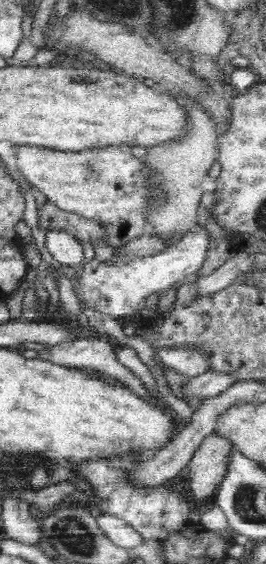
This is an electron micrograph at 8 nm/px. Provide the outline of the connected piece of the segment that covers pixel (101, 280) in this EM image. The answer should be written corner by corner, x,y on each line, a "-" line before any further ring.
205,227
190,228
171,247
162,253
151,256
135,257
131,260
106,260
98,262
94,257
88,263
82,263
77,275
72,278
72,289
78,301
94,311
106,313
110,317
124,317
132,315
143,309
146,297
154,293
165,292
184,277
189,276
201,267
206,257
207,248
210,247
210,236

